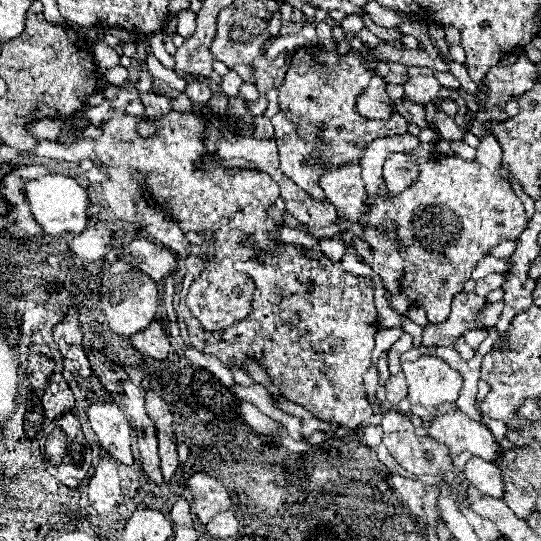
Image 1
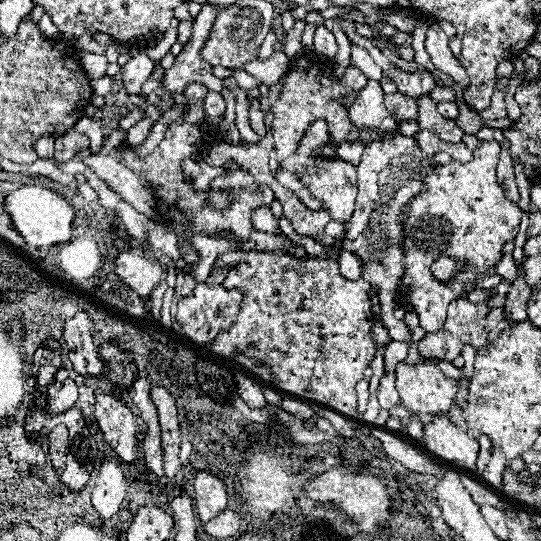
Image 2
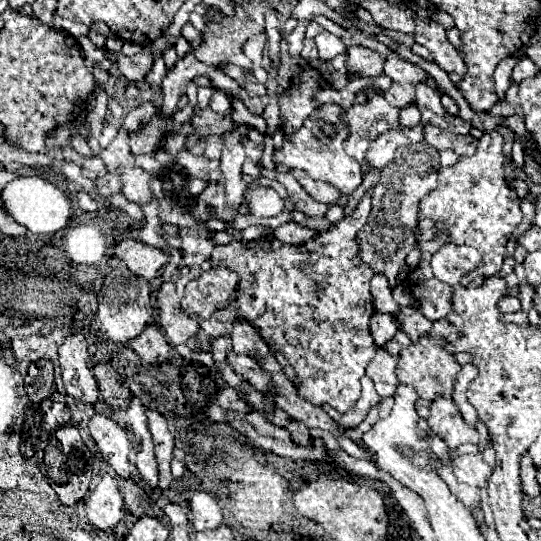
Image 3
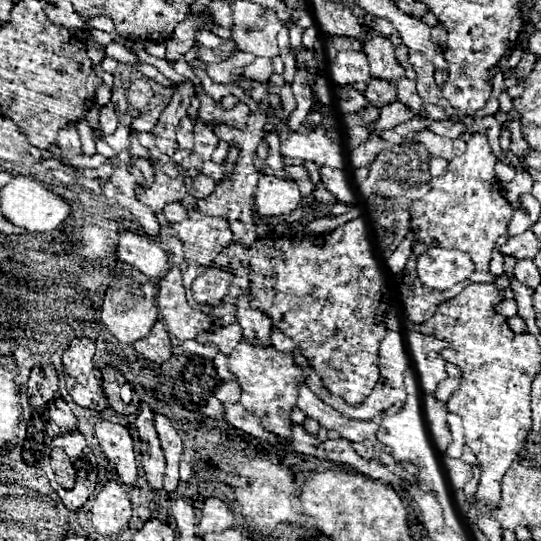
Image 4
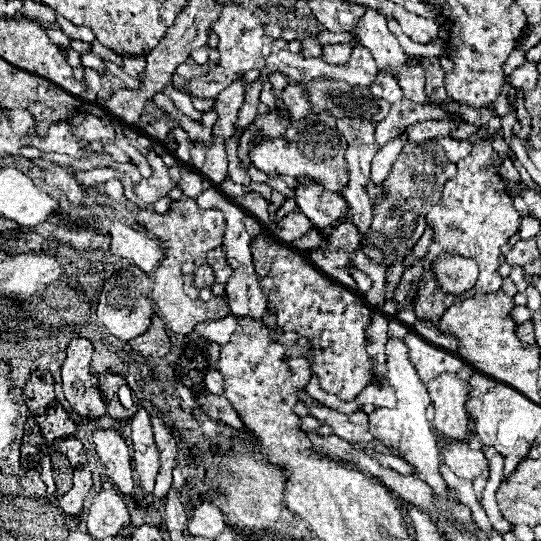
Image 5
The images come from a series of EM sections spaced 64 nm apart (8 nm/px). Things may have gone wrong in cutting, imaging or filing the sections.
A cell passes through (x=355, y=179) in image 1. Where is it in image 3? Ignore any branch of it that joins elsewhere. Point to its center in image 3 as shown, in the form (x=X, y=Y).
(x=318, y=147)

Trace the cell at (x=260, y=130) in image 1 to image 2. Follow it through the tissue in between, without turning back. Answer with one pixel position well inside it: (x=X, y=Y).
(x=255, y=105)

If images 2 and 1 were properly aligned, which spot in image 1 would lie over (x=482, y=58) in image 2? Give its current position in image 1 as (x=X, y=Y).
(x=484, y=55)

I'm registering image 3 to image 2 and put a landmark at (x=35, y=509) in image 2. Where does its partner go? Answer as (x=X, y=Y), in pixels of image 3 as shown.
(x=32, y=515)

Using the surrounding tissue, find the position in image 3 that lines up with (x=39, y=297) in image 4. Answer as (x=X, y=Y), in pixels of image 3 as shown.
(x=34, y=299)

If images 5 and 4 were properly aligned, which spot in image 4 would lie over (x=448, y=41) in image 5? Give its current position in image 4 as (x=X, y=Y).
(x=440, y=40)

